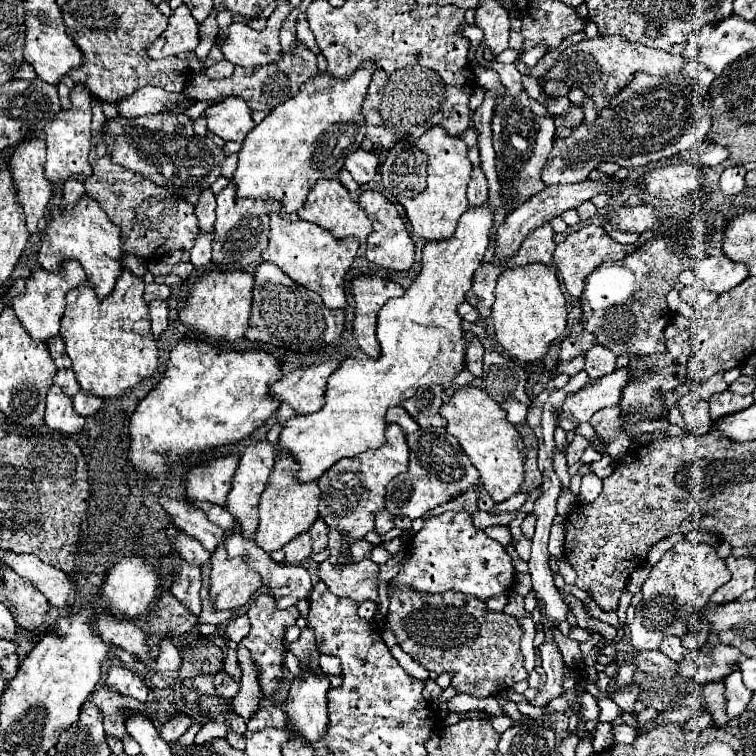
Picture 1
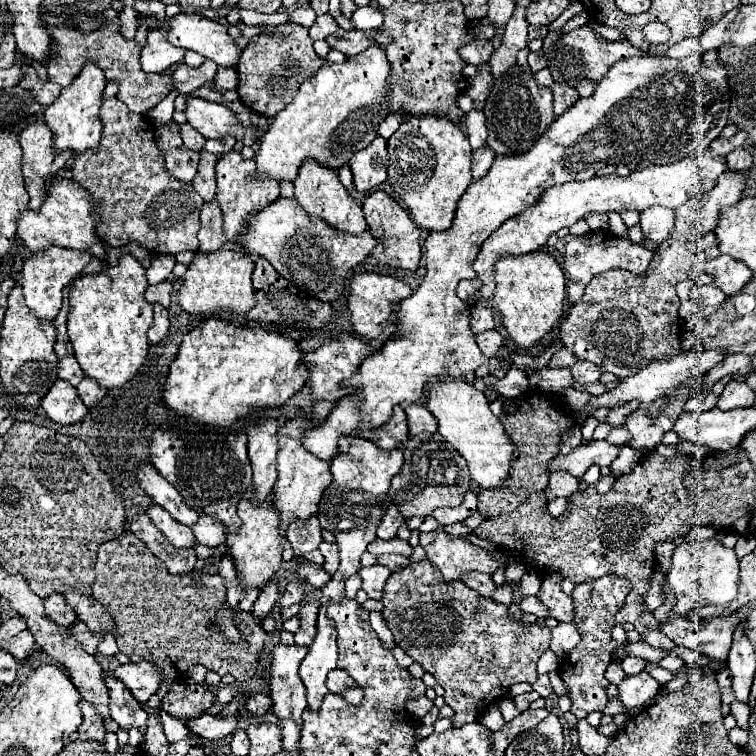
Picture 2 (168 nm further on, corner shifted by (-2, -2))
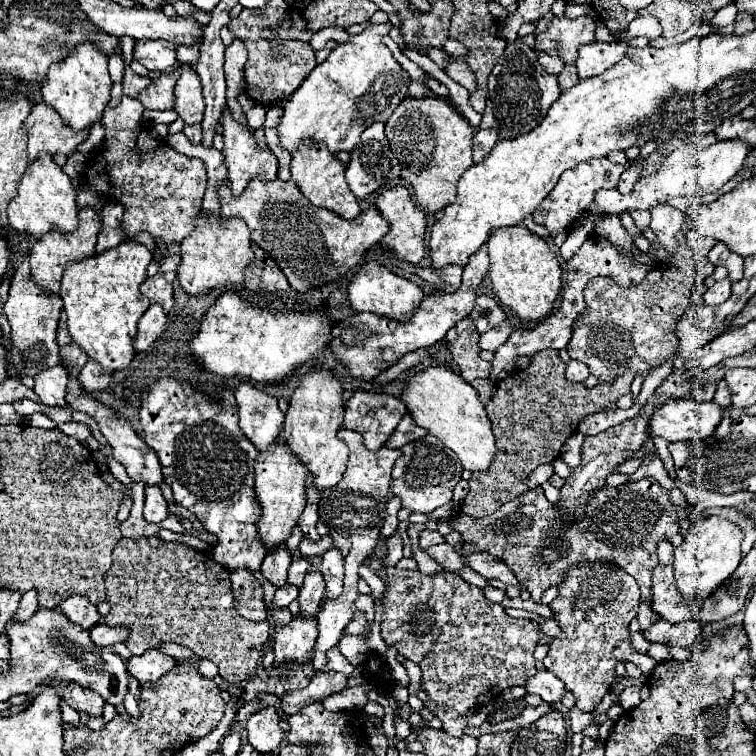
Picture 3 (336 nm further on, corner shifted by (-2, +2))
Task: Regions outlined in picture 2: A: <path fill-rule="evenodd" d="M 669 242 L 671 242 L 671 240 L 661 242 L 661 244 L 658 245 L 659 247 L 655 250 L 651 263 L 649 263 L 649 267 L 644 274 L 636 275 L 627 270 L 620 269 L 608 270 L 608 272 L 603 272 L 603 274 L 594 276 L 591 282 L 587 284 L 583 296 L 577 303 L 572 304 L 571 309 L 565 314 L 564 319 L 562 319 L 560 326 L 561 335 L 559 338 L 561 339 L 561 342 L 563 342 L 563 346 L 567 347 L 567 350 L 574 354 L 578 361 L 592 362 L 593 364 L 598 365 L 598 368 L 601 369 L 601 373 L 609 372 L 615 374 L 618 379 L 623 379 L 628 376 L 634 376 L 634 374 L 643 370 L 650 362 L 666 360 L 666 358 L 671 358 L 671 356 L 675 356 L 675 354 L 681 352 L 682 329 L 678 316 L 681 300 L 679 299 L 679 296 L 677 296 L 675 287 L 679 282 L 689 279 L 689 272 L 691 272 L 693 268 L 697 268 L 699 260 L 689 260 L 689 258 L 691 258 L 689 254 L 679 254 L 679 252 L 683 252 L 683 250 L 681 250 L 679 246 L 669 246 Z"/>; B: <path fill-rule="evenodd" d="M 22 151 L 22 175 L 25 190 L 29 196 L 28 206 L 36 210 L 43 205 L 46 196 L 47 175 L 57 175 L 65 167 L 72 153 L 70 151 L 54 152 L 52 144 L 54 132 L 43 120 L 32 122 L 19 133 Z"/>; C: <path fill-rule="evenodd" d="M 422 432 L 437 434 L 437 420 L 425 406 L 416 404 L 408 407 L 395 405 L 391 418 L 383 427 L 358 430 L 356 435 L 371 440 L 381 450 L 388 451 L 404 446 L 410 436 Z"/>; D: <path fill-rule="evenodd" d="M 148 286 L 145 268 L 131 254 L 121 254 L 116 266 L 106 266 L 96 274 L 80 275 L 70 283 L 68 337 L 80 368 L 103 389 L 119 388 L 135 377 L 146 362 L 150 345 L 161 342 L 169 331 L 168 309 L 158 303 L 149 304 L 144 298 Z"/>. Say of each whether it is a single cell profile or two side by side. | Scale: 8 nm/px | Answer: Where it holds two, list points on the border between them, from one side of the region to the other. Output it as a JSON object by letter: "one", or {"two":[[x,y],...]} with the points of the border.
{"A":"one","B":"one","C":{"two":[[404,407],[403,410],[410,435]]},"D":{"two":[[153,305],[152,321],[146,330],[146,338],[150,344]]}}

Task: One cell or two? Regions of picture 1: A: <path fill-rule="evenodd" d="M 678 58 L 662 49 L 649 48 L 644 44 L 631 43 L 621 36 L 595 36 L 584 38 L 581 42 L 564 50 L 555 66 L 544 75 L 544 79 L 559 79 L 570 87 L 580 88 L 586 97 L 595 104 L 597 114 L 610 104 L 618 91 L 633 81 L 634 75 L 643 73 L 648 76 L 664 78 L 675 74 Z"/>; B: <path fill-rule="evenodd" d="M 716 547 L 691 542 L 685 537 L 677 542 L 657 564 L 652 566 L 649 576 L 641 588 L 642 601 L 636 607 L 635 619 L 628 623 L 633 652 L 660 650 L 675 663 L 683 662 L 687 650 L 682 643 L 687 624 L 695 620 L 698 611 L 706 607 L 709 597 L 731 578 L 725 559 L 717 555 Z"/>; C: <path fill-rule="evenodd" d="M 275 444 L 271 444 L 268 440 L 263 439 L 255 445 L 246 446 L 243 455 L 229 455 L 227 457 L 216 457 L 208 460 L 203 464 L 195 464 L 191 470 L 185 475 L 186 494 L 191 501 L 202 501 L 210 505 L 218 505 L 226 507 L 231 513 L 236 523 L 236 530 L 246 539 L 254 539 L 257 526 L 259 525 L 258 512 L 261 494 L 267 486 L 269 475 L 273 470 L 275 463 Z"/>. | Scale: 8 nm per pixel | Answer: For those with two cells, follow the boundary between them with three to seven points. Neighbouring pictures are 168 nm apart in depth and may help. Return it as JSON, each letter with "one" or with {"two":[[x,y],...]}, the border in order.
{"A":"one","B":{"two":[[681,637],[677,635],[665,636],[658,646],[659,649]]},"C":{"two":[[240,455],[232,476],[231,487],[226,496],[226,506]]}}

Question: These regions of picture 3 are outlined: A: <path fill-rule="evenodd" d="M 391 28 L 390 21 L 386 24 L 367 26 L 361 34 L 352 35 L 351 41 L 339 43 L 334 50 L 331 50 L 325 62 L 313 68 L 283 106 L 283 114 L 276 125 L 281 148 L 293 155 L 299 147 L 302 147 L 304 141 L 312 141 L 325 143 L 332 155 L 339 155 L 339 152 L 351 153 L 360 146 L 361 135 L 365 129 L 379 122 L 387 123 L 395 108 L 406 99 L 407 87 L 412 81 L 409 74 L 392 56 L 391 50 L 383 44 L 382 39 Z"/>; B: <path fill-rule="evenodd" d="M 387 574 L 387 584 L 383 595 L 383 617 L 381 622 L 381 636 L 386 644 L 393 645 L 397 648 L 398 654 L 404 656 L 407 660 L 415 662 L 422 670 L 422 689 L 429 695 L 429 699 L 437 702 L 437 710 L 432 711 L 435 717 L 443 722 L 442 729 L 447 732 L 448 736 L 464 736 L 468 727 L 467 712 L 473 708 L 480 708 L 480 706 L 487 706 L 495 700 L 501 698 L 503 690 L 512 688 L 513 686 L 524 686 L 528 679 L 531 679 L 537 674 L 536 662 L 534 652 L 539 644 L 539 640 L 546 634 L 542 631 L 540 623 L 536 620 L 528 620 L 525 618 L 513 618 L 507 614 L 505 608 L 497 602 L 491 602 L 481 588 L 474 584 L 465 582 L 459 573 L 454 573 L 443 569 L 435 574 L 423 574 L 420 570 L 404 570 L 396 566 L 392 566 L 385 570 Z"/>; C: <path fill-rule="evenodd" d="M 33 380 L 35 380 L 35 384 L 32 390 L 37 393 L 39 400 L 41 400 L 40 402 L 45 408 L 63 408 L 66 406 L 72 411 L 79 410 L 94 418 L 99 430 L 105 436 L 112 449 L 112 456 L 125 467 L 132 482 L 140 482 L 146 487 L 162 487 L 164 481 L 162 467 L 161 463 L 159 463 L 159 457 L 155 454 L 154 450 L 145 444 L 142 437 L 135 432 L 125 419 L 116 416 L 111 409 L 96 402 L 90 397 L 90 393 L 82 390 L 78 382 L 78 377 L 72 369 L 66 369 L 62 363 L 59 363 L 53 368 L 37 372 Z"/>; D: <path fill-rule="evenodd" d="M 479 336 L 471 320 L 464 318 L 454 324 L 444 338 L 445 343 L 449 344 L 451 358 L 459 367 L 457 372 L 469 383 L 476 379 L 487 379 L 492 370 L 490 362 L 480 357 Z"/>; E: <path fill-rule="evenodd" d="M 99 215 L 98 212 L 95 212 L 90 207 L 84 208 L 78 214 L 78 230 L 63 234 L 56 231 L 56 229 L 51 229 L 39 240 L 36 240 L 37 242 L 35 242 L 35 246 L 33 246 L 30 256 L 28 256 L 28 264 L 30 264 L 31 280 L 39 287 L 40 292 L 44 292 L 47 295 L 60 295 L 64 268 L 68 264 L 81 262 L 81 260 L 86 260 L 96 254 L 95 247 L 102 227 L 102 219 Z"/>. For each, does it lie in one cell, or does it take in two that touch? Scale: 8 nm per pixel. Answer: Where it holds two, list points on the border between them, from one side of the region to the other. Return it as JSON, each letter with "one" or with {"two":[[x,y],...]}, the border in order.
{"A":"one","B":"one","C":{"two":[[68,369],[69,382],[65,396],[66,405]]},"D":"one","E":"one"}

